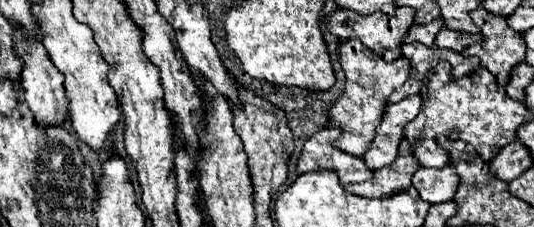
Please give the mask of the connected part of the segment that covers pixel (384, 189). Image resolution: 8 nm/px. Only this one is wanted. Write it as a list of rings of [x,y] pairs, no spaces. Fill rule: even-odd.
[[[403,140],[399,144],[399,154],[397,158],[375,170],[373,178],[361,184],[347,184],[345,190],[351,194],[359,194],[363,198],[385,198],[391,196],[399,190],[405,190],[411,186],[411,176],[415,174],[415,170],[419,168],[419,164],[415,164],[415,156],[411,154],[411,144],[407,140]]]

